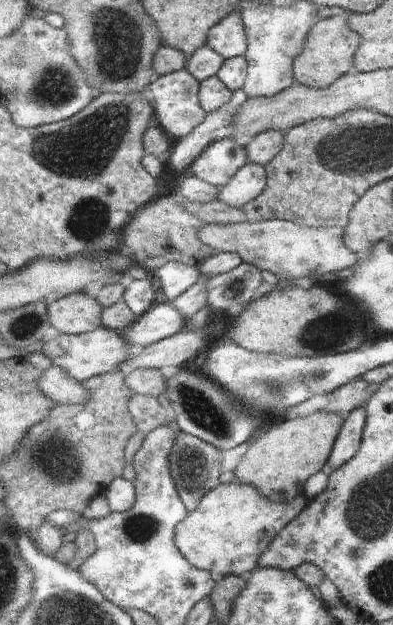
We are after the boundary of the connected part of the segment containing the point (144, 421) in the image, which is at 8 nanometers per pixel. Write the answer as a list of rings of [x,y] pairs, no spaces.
[[[136,394],[129,408],[133,412],[139,430],[127,447],[128,465],[124,477],[134,481],[137,478],[137,469],[133,463],[138,452],[154,430],[174,422],[174,414],[170,407],[162,405],[157,397],[144,394]]]

